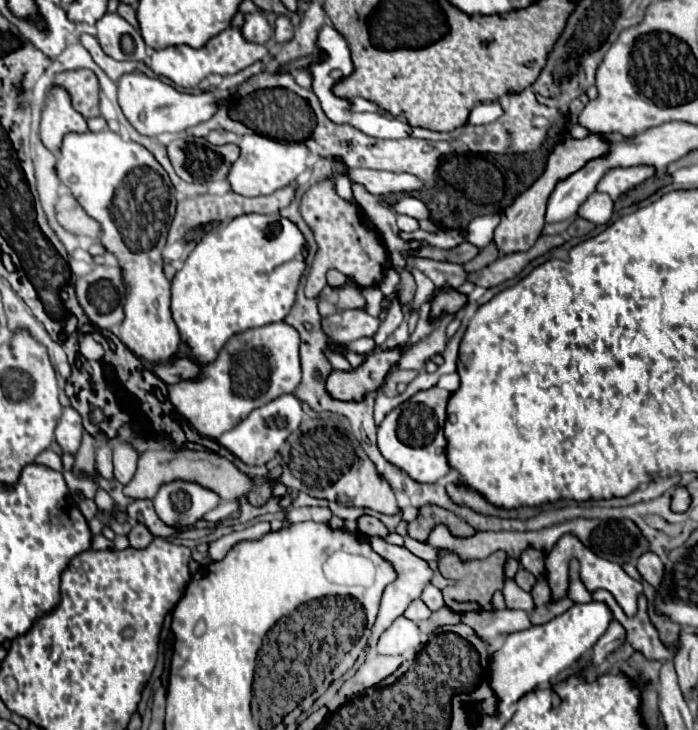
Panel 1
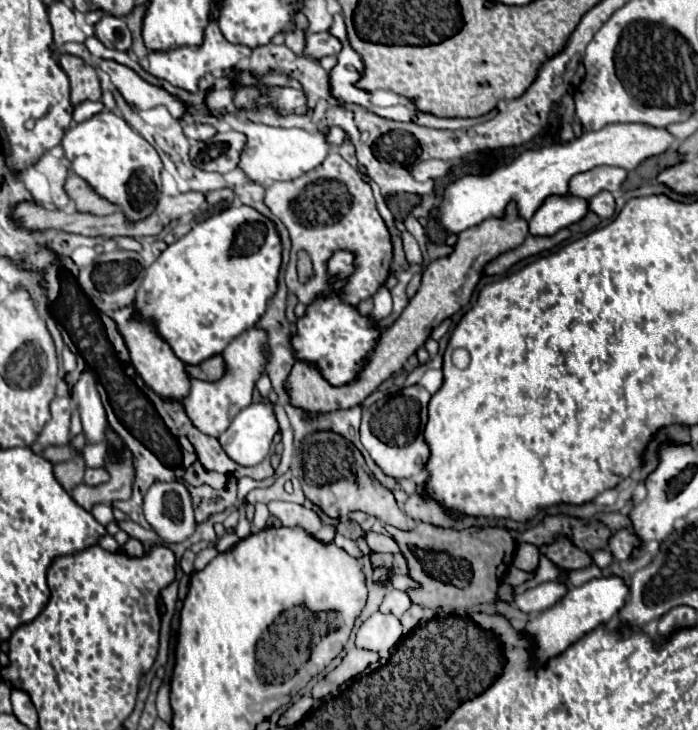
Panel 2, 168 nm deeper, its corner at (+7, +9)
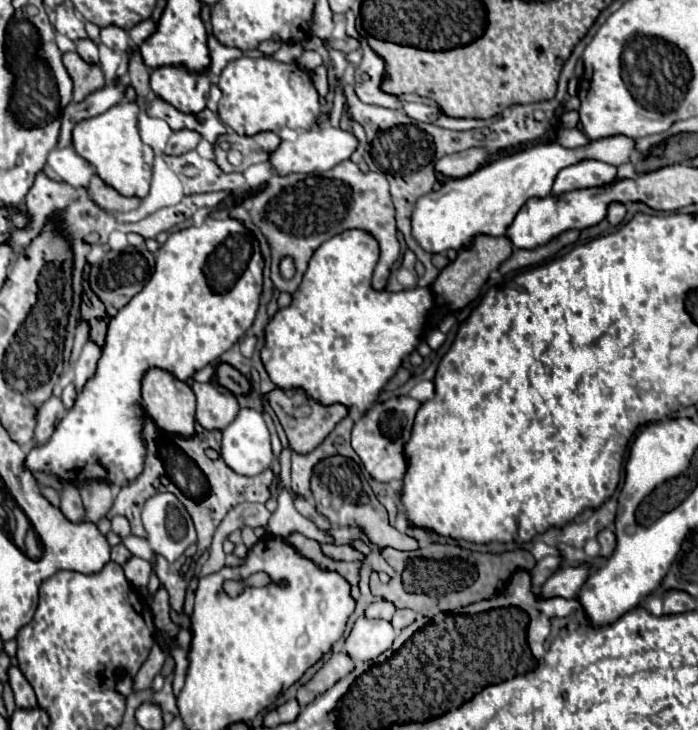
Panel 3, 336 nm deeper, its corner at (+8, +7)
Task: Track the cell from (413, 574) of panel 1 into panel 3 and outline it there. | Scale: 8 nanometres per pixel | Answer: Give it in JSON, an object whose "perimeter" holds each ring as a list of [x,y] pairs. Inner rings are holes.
{"perimeter":[[[275,475],[274,481],[277,486],[277,511],[269,519],[269,531],[275,537],[287,537],[289,533],[297,531],[309,539],[319,541],[321,545],[333,543],[333,539],[325,531],[317,529],[309,519],[305,519],[303,515],[297,513],[297,509],[293,505],[293,497],[289,493],[289,487],[281,485],[279,475]]]}

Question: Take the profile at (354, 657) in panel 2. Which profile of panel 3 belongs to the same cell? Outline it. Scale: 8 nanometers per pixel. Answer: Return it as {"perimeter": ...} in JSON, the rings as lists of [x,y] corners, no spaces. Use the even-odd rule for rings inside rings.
{"perimeter":[[[333,653],[329,657],[329,661],[323,663],[323,667],[301,687],[297,689],[297,701],[301,707],[305,707],[307,703],[311,703],[317,695],[321,695],[323,691],[327,691],[329,687],[335,685],[335,681],[343,679],[343,675],[353,671],[353,659],[347,653]]]}

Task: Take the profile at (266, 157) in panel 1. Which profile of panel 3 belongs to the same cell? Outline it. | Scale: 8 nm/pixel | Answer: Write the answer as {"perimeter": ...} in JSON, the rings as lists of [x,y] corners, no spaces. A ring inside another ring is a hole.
{"perimeter":[[[323,127],[319,131],[301,131],[297,141],[281,141],[277,151],[271,153],[269,163],[277,169],[279,175],[289,175],[289,173],[313,173],[313,171],[329,171],[341,161],[347,161],[353,151],[357,149],[359,139],[351,131],[335,129],[335,127]]]}

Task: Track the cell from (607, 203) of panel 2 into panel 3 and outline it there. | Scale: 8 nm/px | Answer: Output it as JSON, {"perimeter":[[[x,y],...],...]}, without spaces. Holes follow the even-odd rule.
{"perimeter":[[[611,203],[611,207],[609,207],[609,213],[607,213],[607,221],[611,223],[611,225],[619,225],[623,219],[625,219],[625,205],[621,205],[621,203]]]}

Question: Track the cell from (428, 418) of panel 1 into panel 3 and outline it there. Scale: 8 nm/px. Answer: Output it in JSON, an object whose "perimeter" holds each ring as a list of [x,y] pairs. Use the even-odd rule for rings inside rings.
{"perimeter":[[[393,397],[389,401],[383,401],[383,403],[377,403],[375,407],[371,407],[371,411],[367,411],[355,423],[355,427],[351,431],[351,447],[355,449],[363,467],[375,481],[389,483],[389,481],[403,479],[405,469],[407,469],[407,461],[403,457],[403,447],[411,437],[413,419],[415,419],[415,413],[419,407],[421,407],[421,403],[413,397]]]}

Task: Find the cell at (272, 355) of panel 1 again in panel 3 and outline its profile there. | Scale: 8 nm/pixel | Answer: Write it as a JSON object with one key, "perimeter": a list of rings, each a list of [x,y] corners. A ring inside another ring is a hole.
{"perimeter":[[[191,383],[191,389],[197,397],[197,423],[205,429],[227,427],[231,419],[235,419],[235,411],[239,411],[239,403],[233,395],[221,395],[211,383]]]}

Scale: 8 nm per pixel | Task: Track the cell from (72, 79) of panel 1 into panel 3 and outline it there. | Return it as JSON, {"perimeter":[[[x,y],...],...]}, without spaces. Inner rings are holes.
{"perimeter":[[[65,53],[63,63],[73,79],[73,101],[83,101],[89,93],[105,85],[105,75],[97,63],[87,63],[77,53]]]}

